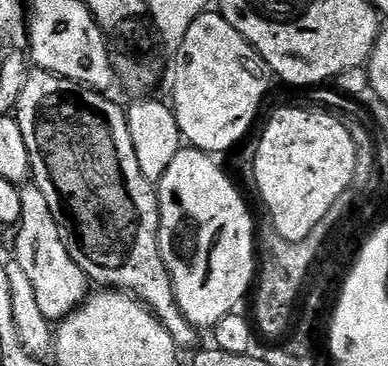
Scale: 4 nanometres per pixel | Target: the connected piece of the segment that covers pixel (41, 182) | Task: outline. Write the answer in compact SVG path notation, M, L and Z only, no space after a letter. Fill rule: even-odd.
M34 70L24 84L24 94L16 109L16 119L24 134L30 155L33 183L44 194L48 207L60 226L60 234L68 246L68 254L84 270L87 281L98 283L110 290L121 290L138 297L159 322L172 334L172 342L186 350L197 342L199 329L195 328L180 310L158 245L158 193L155 185L144 178L140 162L136 162L136 146L128 134L128 122L123 105L113 104L109 95L77 84L51 72Z

